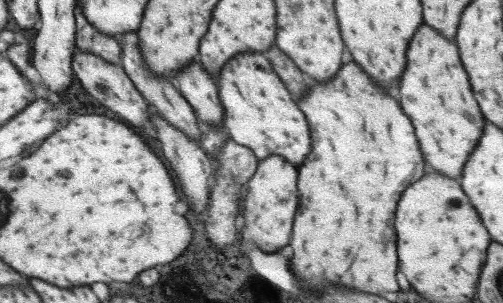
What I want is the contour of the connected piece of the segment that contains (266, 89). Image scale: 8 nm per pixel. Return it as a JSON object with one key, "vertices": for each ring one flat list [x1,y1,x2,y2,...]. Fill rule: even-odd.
{"vertices":[[242,54,224,64,218,74,218,98,222,105,222,122,228,136,239,145,252,151,257,161,267,156,279,156,284,162,290,162,294,168,302,164,306,154,310,152,310,134,303,112,291,98,289,90,283,85,275,72,272,72,268,60,260,54]]}

